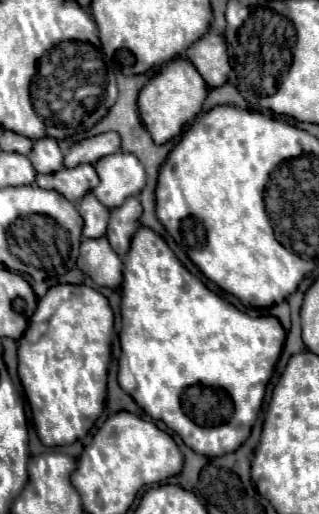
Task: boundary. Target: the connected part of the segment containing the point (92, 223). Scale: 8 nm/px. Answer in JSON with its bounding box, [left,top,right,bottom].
[78,193,110,239]

